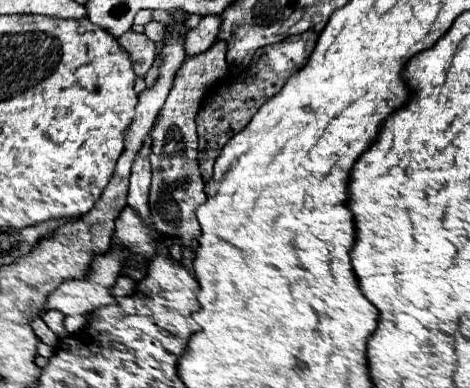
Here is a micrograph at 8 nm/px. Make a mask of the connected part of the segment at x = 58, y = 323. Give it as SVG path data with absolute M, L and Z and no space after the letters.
M46 311L41 318L52 329L54 335L58 335L60 339L68 335L68 331L62 329L62 313L58 313L58 311Z

